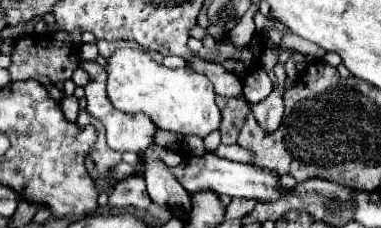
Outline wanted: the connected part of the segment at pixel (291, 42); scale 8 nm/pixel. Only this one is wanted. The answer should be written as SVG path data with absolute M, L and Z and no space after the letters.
M286 34L286 36L282 38L282 44L280 44L280 46L282 46L282 48L290 48L290 50L300 52L300 54L312 54L312 56L318 58L318 60L326 54L322 48L318 48L316 44L304 40L304 38L296 36L296 34Z

